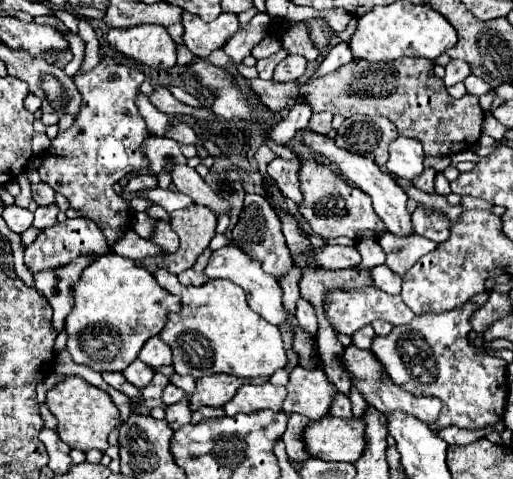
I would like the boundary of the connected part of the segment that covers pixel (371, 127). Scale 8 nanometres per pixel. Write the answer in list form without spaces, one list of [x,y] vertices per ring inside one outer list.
[[[354,114],[336,130],[334,142],[338,148],[370,156],[378,166],[384,166],[388,160],[388,144],[394,138],[398,138],[398,130],[388,118]]]

